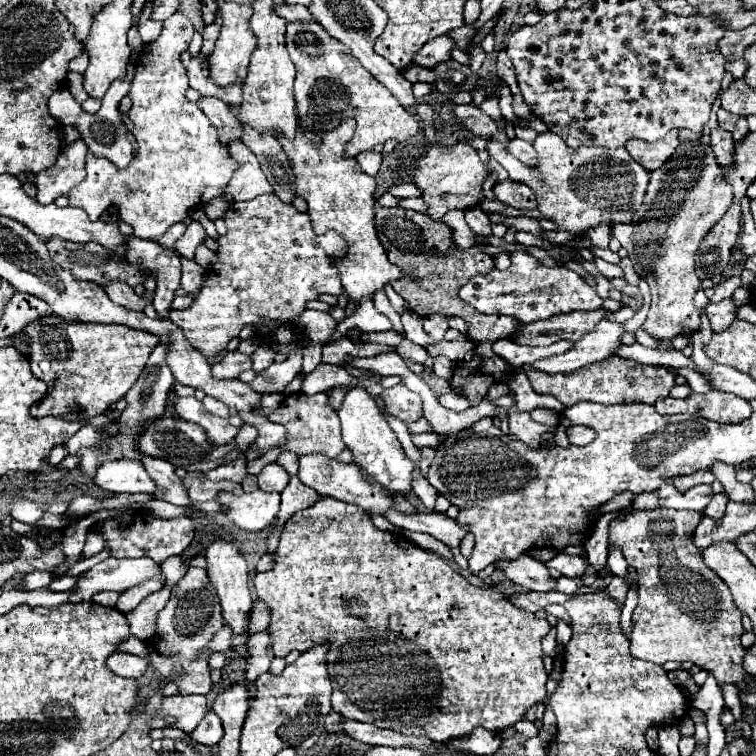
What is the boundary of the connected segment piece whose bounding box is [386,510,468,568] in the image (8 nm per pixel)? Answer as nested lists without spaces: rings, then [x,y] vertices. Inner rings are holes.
[[[388,510],[386,518],[402,528],[402,530],[410,530],[410,532],[426,532],[434,538],[438,538],[440,542],[450,542],[450,550],[454,552],[454,562],[460,568],[468,568],[468,560],[460,554],[460,540],[466,536],[468,526],[460,526],[458,520],[448,518],[446,514],[440,512],[422,512],[422,514],[398,514],[396,510]]]

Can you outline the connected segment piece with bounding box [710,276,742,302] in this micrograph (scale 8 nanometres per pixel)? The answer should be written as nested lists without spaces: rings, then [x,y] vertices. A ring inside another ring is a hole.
[[[730,276],[728,280],[724,280],[722,284],[718,284],[718,286],[714,288],[714,296],[712,296],[710,300],[712,300],[712,302],[720,302],[720,300],[724,300],[724,298],[730,298],[732,292],[734,292],[738,286],[742,286],[740,276]]]

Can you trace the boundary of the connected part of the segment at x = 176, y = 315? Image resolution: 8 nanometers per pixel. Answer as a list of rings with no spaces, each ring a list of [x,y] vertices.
[[[264,194],[248,202],[232,202],[224,220],[228,234],[218,238],[218,262],[206,270],[202,290],[190,308],[170,312],[170,320],[206,358],[222,352],[246,324],[268,332],[260,324],[262,316],[288,324],[318,294],[342,294],[338,270],[330,266],[330,258],[342,254],[346,244],[338,234],[314,234],[308,214],[284,204],[276,194]]]

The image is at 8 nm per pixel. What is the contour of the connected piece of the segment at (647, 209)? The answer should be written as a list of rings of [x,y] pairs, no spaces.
[[[684,142],[650,174],[644,202],[632,222],[614,228],[614,236],[628,250],[634,270],[646,276],[652,290],[650,312],[642,328],[658,340],[660,352],[674,352],[672,342],[676,336],[700,328],[700,312],[692,302],[694,292],[700,288],[700,278],[694,272],[694,256],[706,230],[728,210],[730,198],[732,190],[720,176],[712,148],[700,142]]]

